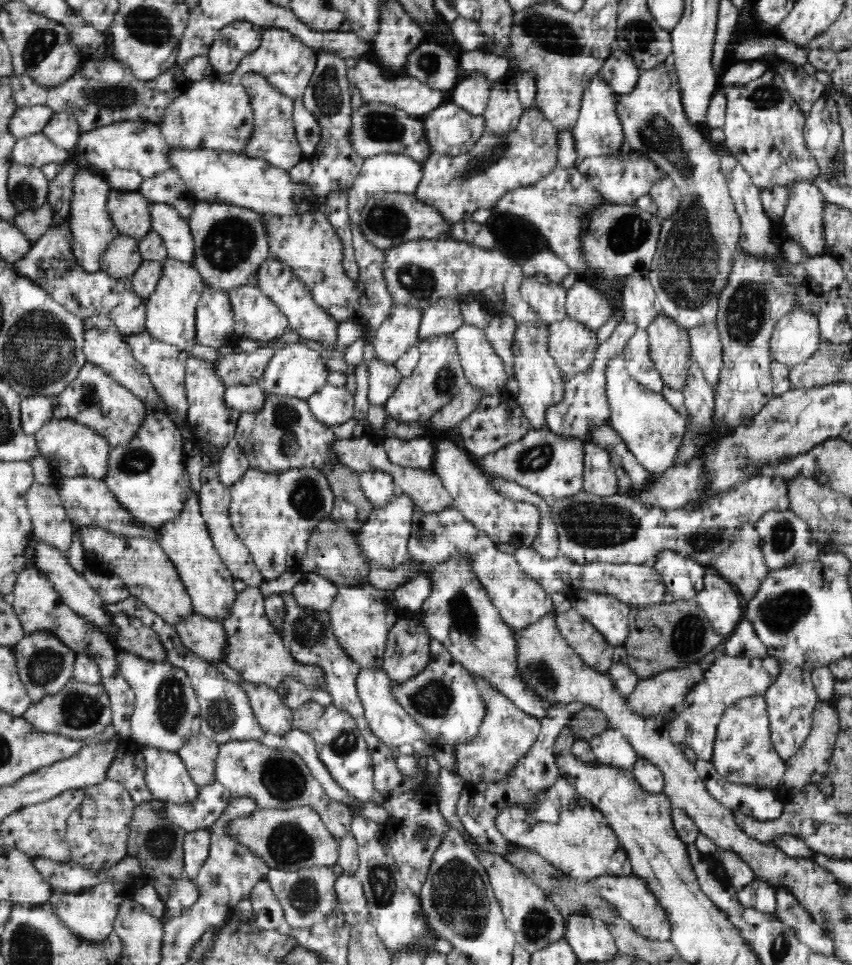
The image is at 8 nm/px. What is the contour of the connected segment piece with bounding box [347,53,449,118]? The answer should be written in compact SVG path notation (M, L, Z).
M372 53L356 60L356 65L347 70L347 77L350 90L358 88L363 103L380 102L385 106L393 106L393 108L401 110L413 118L423 118L449 100L442 93L442 90L429 88L428 85L407 74L406 71L396 74L385 70L378 58L375 58Z

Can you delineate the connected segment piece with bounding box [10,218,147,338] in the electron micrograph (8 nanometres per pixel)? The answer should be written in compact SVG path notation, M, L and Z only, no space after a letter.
M68 218L60 224L53 224L29 251L16 262L11 263L12 273L29 278L60 304L68 313L84 320L96 315L108 316L118 332L128 338L130 335L147 332L147 311L144 300L134 293L131 277L112 278L102 270L86 273L76 262L73 253Z

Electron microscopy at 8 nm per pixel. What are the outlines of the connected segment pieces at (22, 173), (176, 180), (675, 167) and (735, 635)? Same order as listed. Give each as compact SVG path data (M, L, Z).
M14 162L9 168L7 189L13 206L21 213L26 209L40 208L47 202L49 180L44 177L41 167Z
M172 168L166 169L152 178L143 179L138 191L152 203L172 205L186 220L192 214L198 200L189 192L184 181Z
M662 62L650 70L641 70L636 86L628 94L617 95L615 114L623 131L623 146L655 162L679 190L679 207L661 222L657 249L649 268L648 277L654 287L659 309L662 315L686 330L716 324L719 298L728 276L732 275L741 233L741 220L730 197L720 157L716 155L706 132L685 118L677 75L669 62Z
M743 617L736 630L725 639L725 652L736 658L766 658L767 648L757 637L751 622Z

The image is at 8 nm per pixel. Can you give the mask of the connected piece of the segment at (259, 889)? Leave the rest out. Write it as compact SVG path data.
M266 878L259 880L252 887L248 899L253 907L252 922L259 930L276 929L282 931L288 928L283 907Z

